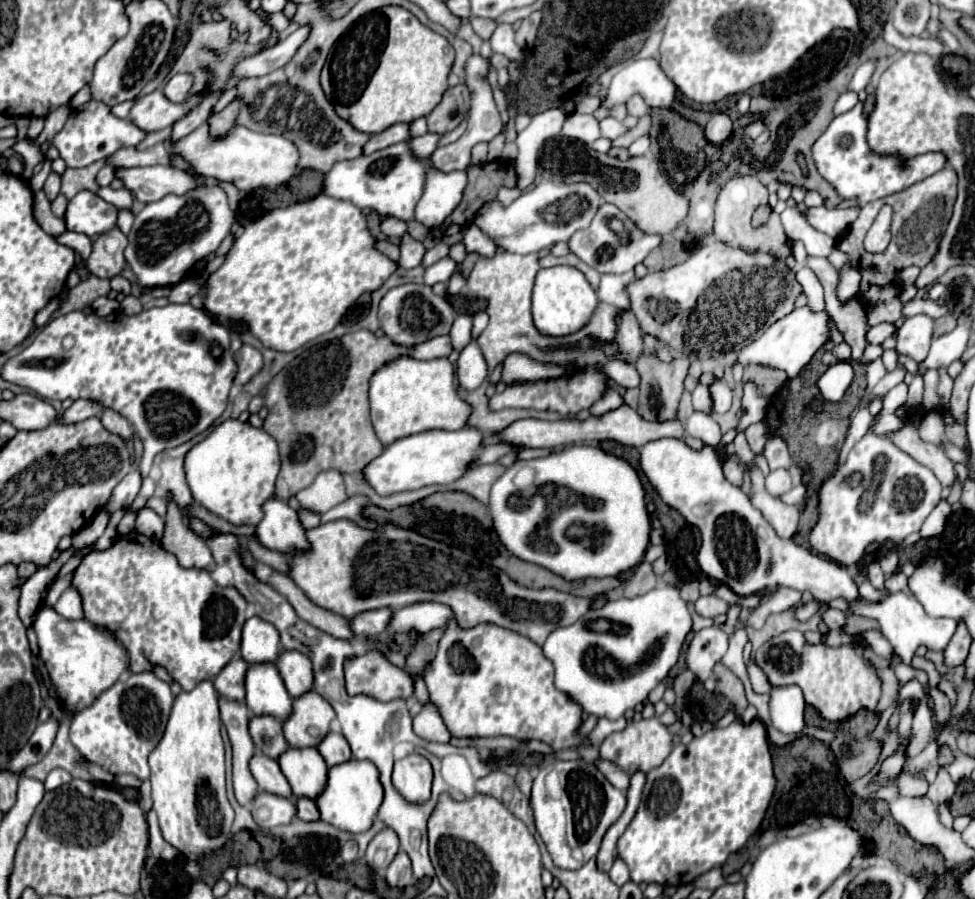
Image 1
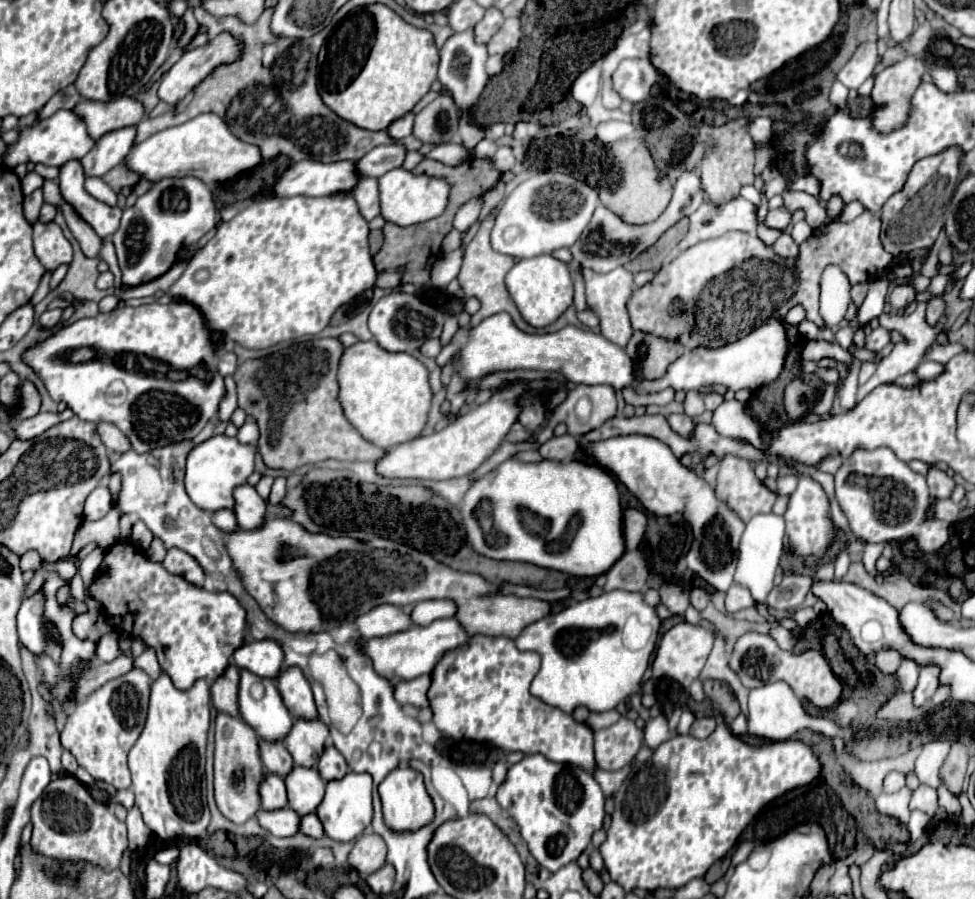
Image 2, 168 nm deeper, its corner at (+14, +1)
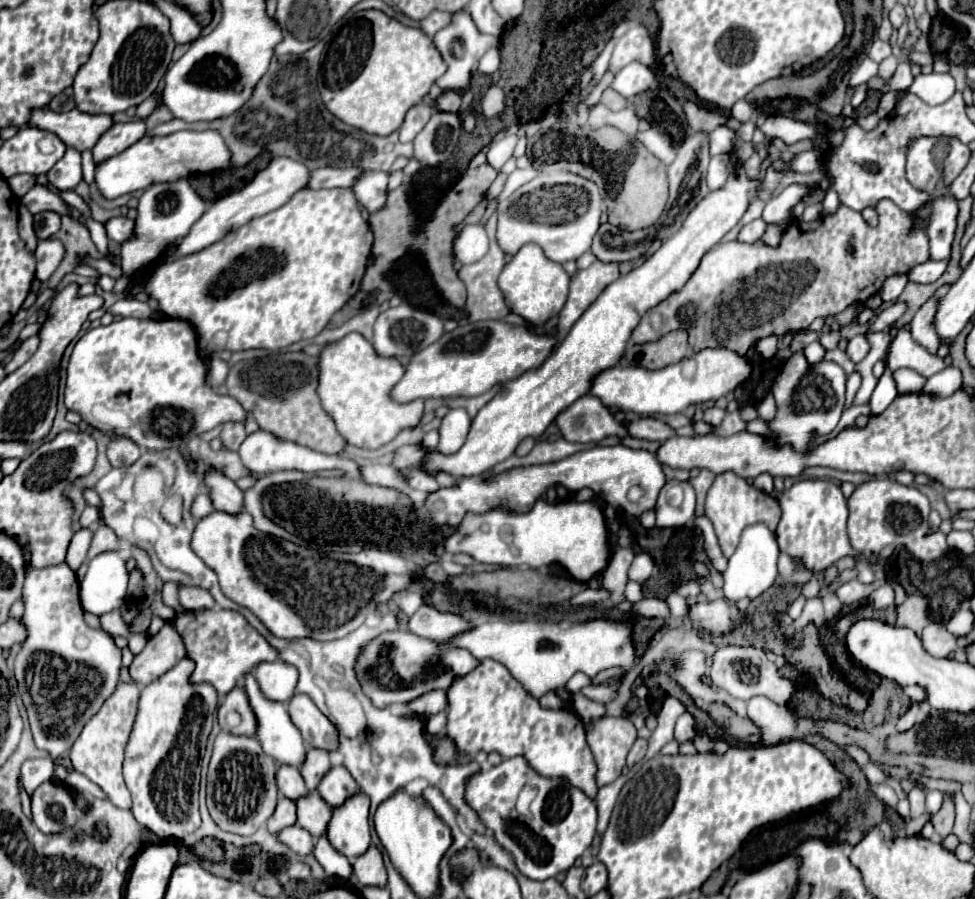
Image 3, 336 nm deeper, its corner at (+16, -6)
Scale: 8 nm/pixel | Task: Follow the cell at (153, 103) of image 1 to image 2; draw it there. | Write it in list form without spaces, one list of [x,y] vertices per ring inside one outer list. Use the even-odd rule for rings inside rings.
[[[122,97],[114,103],[80,101],[72,111],[86,123],[92,139],[100,139],[108,131],[120,127],[138,125],[144,117],[144,107],[134,97]]]

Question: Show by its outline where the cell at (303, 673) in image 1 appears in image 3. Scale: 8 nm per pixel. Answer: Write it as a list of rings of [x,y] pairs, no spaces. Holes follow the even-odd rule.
[[[294,694],[288,702],[288,712],[306,746],[324,748],[328,752],[338,748],[338,732],[334,724],[316,708],[310,696]]]

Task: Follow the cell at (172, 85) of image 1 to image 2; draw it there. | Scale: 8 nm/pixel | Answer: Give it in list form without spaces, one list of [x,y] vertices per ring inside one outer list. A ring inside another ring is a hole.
[[[222,31],[220,35],[216,35],[214,39],[208,39],[206,45],[202,47],[194,47],[190,51],[186,51],[178,63],[172,65],[172,69],[162,77],[160,81],[160,87],[158,87],[158,97],[170,105],[176,105],[180,103],[192,89],[196,89],[206,77],[210,77],[214,73],[214,69],[218,69],[220,65],[228,65],[228,63],[234,63],[242,57],[242,51],[244,51],[244,43],[242,39],[234,37],[232,33],[228,31]]]

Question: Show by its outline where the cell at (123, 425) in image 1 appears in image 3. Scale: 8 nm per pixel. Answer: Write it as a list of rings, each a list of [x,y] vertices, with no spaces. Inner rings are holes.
[[[112,438],[106,454],[110,464],[114,468],[120,468],[120,466],[130,466],[132,462],[136,462],[140,458],[140,448],[128,438]]]

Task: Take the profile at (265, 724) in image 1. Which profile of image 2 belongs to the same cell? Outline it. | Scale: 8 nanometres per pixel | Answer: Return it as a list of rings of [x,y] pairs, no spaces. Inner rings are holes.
[[[260,741],[260,755],[262,755],[264,767],[274,775],[286,777],[294,769],[294,759],[288,753],[288,749],[284,747],[284,743]]]

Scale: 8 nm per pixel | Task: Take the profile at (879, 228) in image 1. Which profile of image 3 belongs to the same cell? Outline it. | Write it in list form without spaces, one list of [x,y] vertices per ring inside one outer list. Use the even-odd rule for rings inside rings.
[[[840,206],[838,212],[836,212],[834,216],[822,214],[820,218],[816,218],[816,220],[812,220],[812,222],[794,220],[794,222],[786,228],[784,240],[780,242],[778,248],[770,248],[770,246],[766,246],[762,240],[758,240],[758,242],[754,242],[754,244],[746,244],[746,242],[738,242],[737,236],[734,240],[724,240],[723,237],[712,250],[708,250],[708,252],[704,254],[702,262],[698,264],[698,268],[696,268],[694,274],[688,278],[688,282],[684,284],[682,290],[672,292],[664,302],[656,304],[652,310],[648,310],[648,312],[642,316],[642,320],[638,322],[638,326],[636,326],[634,332],[632,332],[632,340],[634,340],[636,344],[656,342],[656,340],[660,340],[664,334],[668,334],[668,332],[672,332],[672,330],[686,330],[686,332],[688,332],[688,340],[690,340],[690,348],[692,348],[694,352],[704,350],[704,348],[730,348],[730,350],[736,350],[736,352],[740,352],[740,354],[746,354],[746,352],[750,350],[750,346],[752,346],[754,342],[758,342],[760,338],[770,336],[770,334],[782,336],[782,334],[788,334],[788,332],[798,332],[798,330],[808,328],[816,318],[826,318],[826,316],[830,316],[830,314],[836,316],[836,314],[840,314],[842,310],[846,310],[848,306],[852,306],[852,304],[856,304],[856,302],[866,302],[872,294],[880,292],[884,280],[886,280],[888,276],[892,276],[892,274],[908,274],[914,266],[928,262],[928,260],[930,260],[928,236],[926,236],[922,230],[916,232],[916,234],[910,234],[910,228],[912,228],[912,222],[908,220],[908,216],[906,216],[906,220],[898,220],[898,216],[890,220],[886,214],[880,216],[878,226],[872,228],[872,226],[868,226],[868,224],[864,222],[864,218],[862,218],[860,212],[854,212],[854,210],[848,210],[846,206]]]

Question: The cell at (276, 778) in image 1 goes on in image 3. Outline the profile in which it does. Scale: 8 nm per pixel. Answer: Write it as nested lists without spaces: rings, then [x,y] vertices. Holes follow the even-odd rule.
[[[280,798],[274,814],[268,818],[266,826],[272,834],[278,834],[282,828],[292,826],[296,822],[296,804],[290,798]]]

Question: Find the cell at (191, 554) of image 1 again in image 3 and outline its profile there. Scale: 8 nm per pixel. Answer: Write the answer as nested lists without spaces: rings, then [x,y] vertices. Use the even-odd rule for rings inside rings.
[[[180,586],[180,606],[186,610],[214,608],[214,598],[208,590],[198,586]]]

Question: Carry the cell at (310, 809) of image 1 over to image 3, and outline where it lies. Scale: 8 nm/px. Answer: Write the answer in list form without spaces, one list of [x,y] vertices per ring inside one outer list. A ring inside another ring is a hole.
[[[320,836],[320,838],[316,840],[314,856],[316,856],[316,860],[322,864],[322,868],[326,870],[328,876],[350,878],[352,866],[350,866],[350,862],[348,862],[348,858],[342,856],[340,852],[336,852],[336,850],[332,848],[332,844],[328,842],[326,836]]]

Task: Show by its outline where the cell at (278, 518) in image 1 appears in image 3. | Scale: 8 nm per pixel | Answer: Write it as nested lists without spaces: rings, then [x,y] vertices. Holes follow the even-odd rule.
[[[212,466],[202,470],[202,476],[216,510],[232,516],[244,512],[244,492],[228,476],[214,470]]]

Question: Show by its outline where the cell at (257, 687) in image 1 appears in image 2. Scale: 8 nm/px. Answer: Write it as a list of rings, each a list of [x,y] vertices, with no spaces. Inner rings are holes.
[[[246,669],[240,673],[240,715],[264,741],[282,741],[294,725],[276,683]],[[254,683],[262,685],[262,695],[252,693]]]

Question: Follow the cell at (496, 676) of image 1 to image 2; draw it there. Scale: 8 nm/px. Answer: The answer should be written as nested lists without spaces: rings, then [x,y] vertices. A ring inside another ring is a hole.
[[[474,635],[468,647],[446,653],[432,671],[432,685],[428,689],[430,707],[434,711],[434,725],[450,739],[456,741],[482,741],[492,743],[504,751],[520,751],[526,755],[540,753],[556,763],[574,763],[584,771],[596,771],[592,729],[586,723],[574,721],[572,715],[558,707],[542,703],[538,697],[530,695],[528,687],[540,667],[538,653],[518,651],[512,639],[506,637],[484,637]]]

